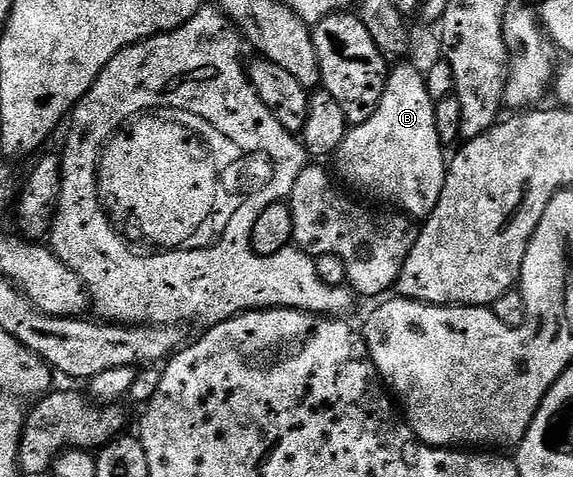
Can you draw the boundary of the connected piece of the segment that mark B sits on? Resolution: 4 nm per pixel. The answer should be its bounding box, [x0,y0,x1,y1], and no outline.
[333,61,449,221]

